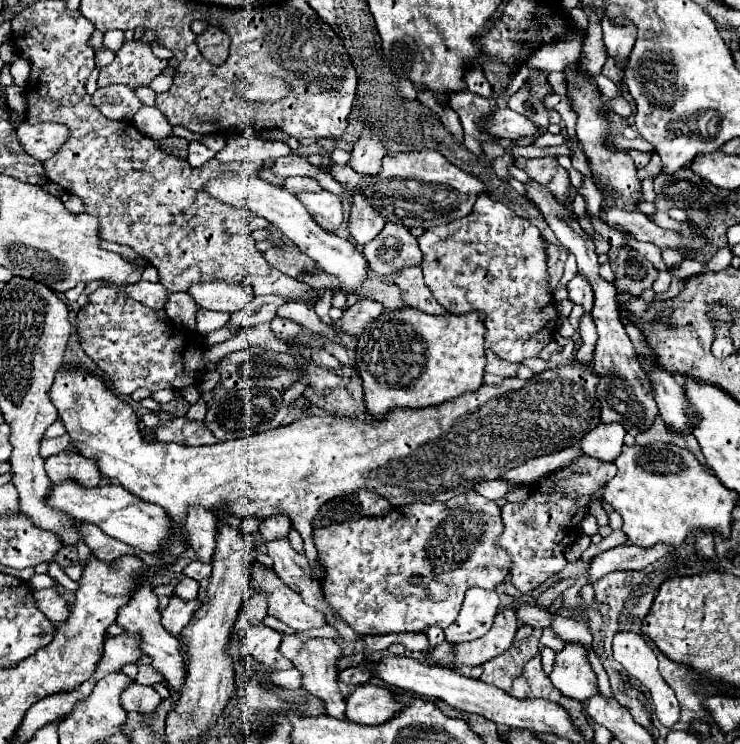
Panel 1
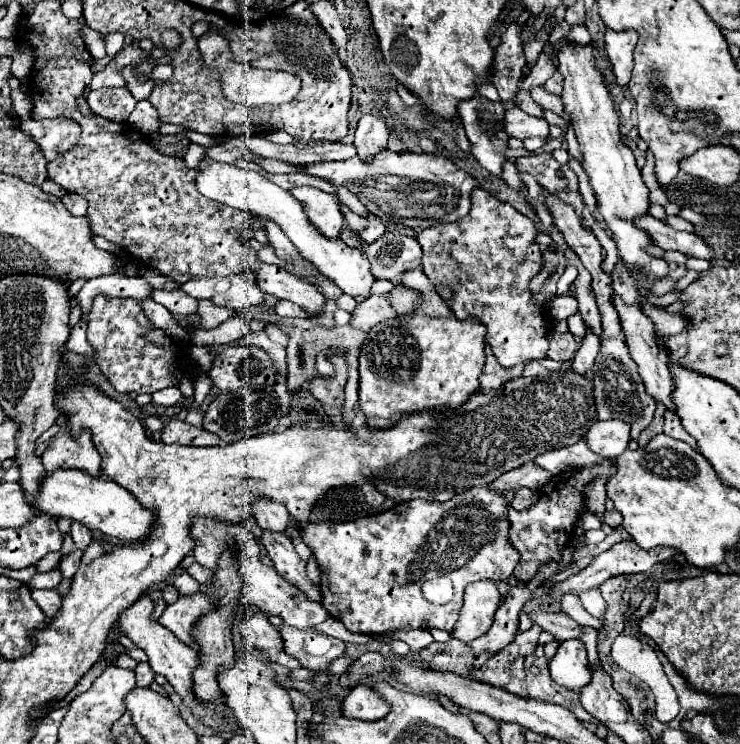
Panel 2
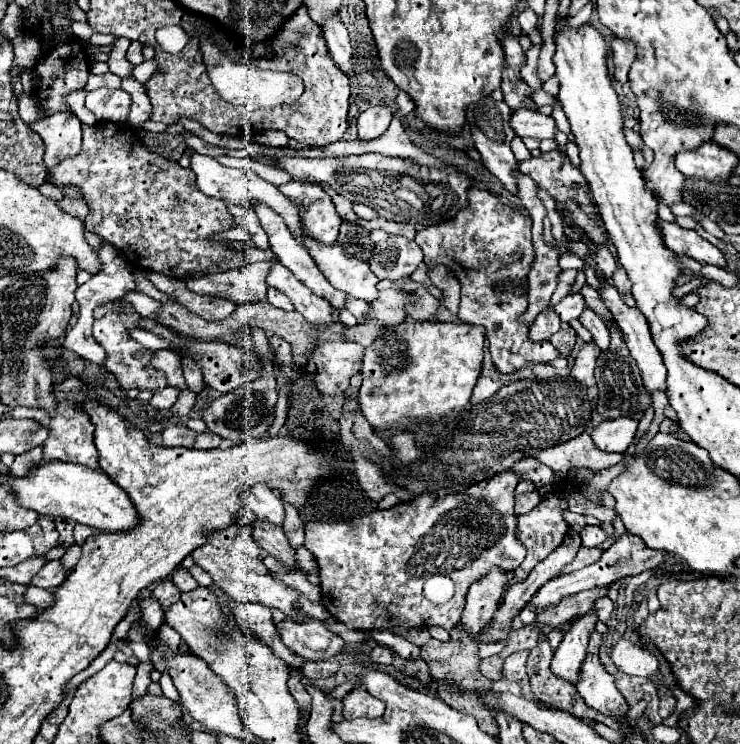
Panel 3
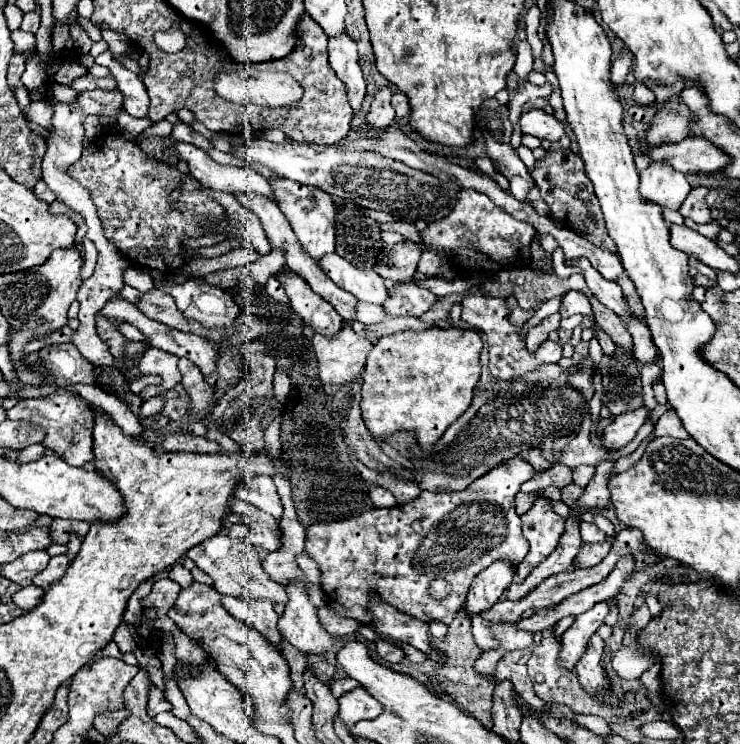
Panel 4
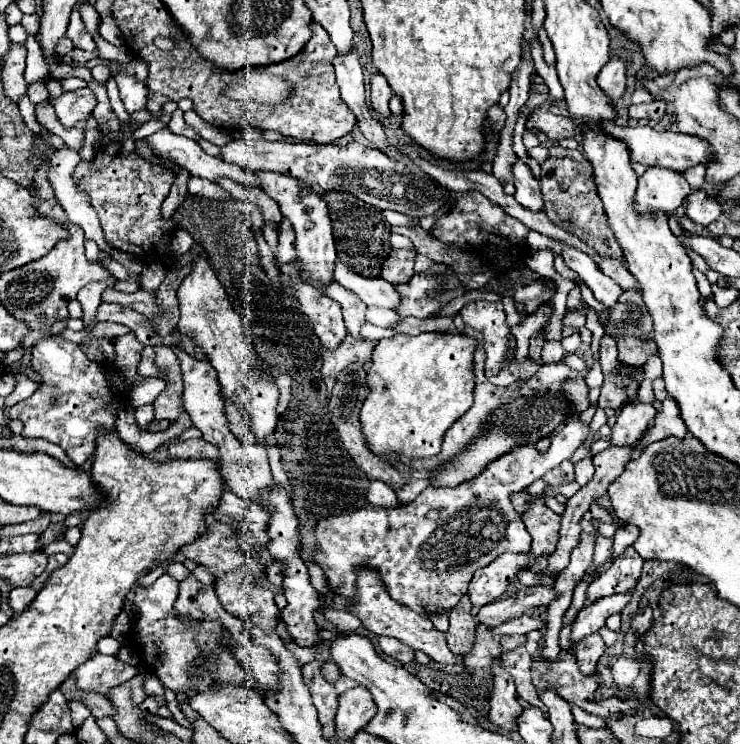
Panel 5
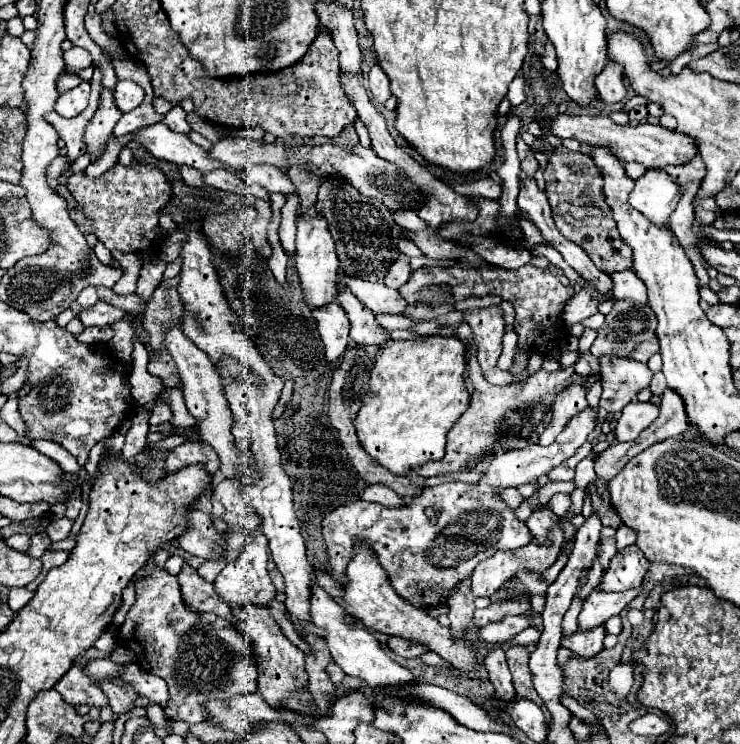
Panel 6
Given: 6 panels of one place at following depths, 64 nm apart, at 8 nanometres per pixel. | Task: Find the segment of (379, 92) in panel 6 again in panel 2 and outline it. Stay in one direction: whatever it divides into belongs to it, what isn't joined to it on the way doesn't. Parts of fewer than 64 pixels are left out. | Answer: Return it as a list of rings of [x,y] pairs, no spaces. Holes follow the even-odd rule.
[[[364,114],[356,128],[356,148],[360,160],[370,160],[374,154],[382,152],[388,140],[388,124],[380,114]]]

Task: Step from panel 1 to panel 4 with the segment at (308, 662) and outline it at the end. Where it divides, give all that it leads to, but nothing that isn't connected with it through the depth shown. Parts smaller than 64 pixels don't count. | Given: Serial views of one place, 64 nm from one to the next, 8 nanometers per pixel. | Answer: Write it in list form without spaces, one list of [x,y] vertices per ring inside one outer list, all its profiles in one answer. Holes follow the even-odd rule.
[[[292,580],[286,584],[288,604],[280,616],[280,634],[304,654],[328,652],[334,646],[334,638],[318,622],[316,606],[310,602],[308,588],[302,580]]]

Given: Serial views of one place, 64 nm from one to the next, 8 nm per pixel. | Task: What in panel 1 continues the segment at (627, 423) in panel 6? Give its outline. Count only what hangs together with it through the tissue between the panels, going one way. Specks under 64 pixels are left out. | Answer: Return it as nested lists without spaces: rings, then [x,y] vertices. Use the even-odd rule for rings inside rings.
[[[612,422],[612,424],[598,424],[594,430],[590,430],[582,440],[580,440],[580,448],[584,450],[584,454],[604,460],[604,462],[612,462],[616,460],[616,456],[620,456],[622,448],[624,448],[624,426]]]

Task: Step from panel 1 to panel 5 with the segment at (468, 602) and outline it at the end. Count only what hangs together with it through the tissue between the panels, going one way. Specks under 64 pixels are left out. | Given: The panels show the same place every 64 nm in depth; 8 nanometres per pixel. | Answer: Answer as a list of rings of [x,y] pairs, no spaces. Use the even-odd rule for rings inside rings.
[[[530,552],[524,554],[500,554],[496,560],[492,560],[488,566],[478,568],[474,572],[474,580],[470,582],[470,600],[474,606],[484,606],[494,602],[498,596],[504,594],[508,584],[516,578],[516,572],[522,568],[530,568],[534,572],[540,572],[544,564],[548,562],[548,556],[538,556],[532,560]]]

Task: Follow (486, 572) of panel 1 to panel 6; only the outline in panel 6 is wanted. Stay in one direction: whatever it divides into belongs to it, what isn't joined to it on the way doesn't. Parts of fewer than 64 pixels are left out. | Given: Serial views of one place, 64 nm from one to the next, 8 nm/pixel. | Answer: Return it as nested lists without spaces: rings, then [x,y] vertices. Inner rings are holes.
[[[586,408],[586,410],[578,412],[576,416],[570,418],[566,428],[558,434],[556,442],[550,444],[550,446],[526,444],[524,448],[510,450],[510,452],[504,452],[504,454],[496,454],[488,462],[484,478],[474,486],[464,484],[464,482],[452,482],[452,484],[440,484],[440,486],[424,488],[424,492],[418,498],[414,498],[412,504],[402,506],[402,508],[386,508],[386,506],[380,506],[380,504],[356,500],[356,502],[350,502],[350,504],[344,504],[344,506],[332,510],[322,520],[324,542],[328,546],[328,556],[330,556],[330,572],[332,572],[330,576],[336,578],[336,582],[340,582],[342,586],[346,584],[344,570],[346,570],[346,564],[350,562],[350,558],[352,558],[352,542],[354,542],[354,538],[360,536],[362,540],[366,540],[374,548],[374,552],[378,554],[380,564],[384,566],[384,570],[390,576],[390,582],[392,582],[394,590],[402,598],[406,598],[416,608],[442,604],[450,596],[452,588],[472,574],[472,570],[476,568],[478,562],[490,558],[496,550],[520,548],[520,546],[528,544],[530,538],[532,538],[530,532],[528,532],[528,526],[518,522],[514,512],[498,498],[498,490],[508,488],[508,486],[520,486],[520,484],[534,482],[540,476],[548,474],[552,468],[556,468],[558,464],[562,464],[566,458],[570,458],[586,442],[586,438],[594,432],[596,416],[598,416],[598,408]],[[430,508],[438,512],[438,522],[436,524],[428,522],[426,512]]]

